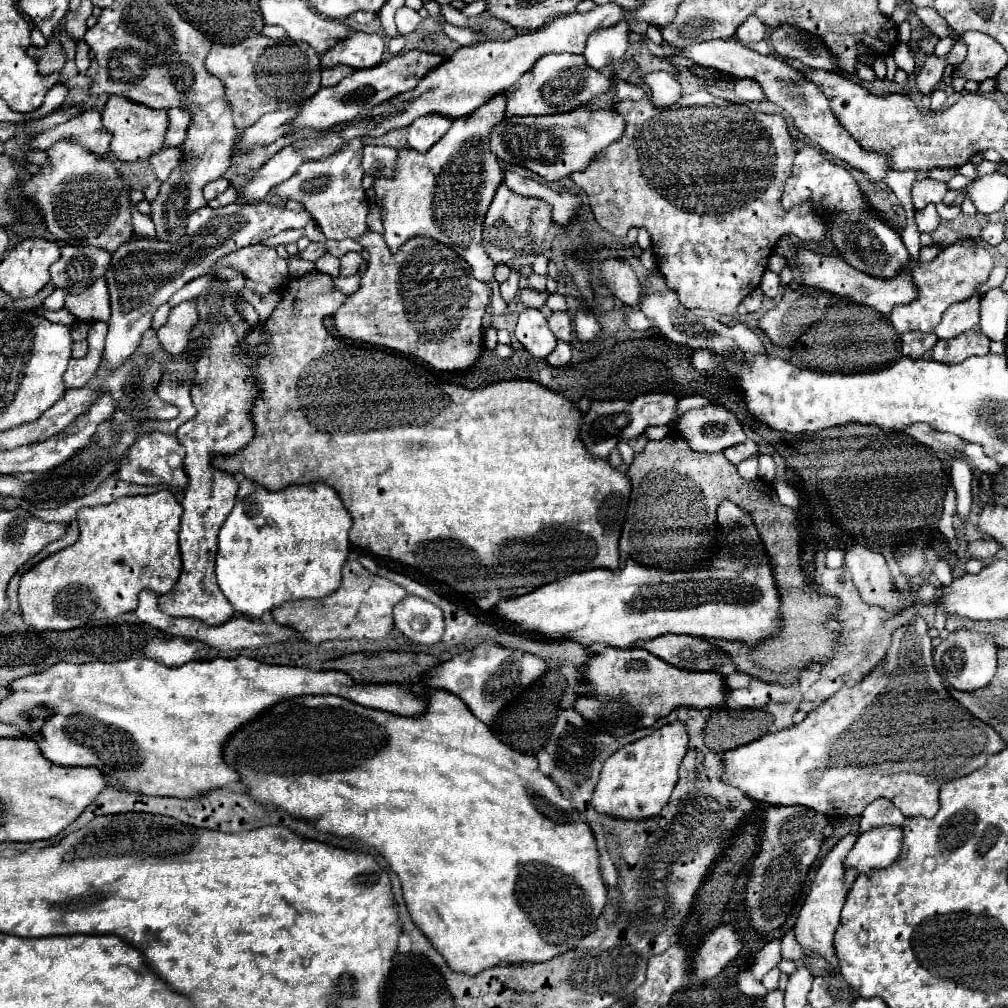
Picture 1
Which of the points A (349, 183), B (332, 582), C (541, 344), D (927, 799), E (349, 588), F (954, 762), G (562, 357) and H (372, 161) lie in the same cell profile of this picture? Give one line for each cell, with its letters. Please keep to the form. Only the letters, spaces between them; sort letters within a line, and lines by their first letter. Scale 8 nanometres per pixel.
A
B
C
D F
E
G
H

